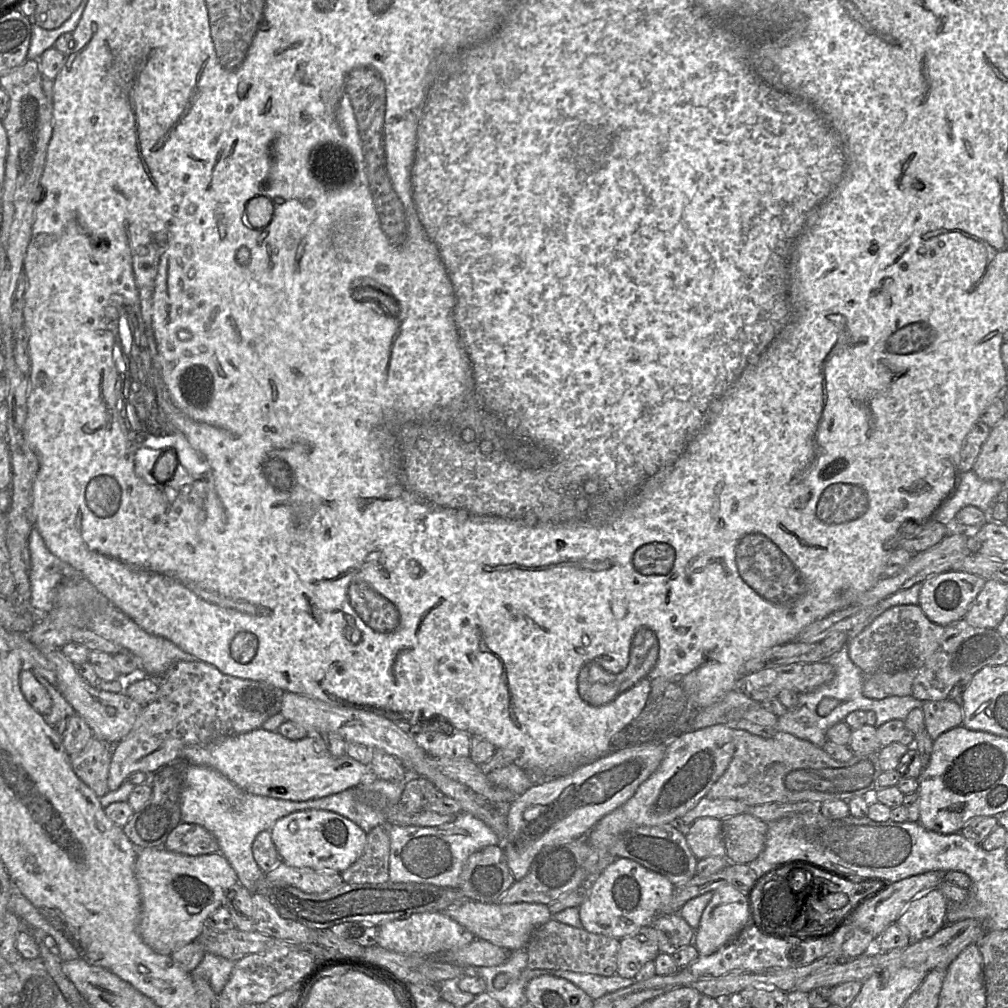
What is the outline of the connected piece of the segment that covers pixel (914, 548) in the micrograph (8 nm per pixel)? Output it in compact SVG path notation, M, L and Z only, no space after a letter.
M930 518L924 522L904 522L895 534L895 547L915 554L926 551L951 535L947 527Z

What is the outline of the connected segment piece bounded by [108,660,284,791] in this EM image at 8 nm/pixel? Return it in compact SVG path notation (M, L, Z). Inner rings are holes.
M199 660L177 662L156 681L157 697L143 706L131 731L113 746L108 774L109 791L117 790L134 772L155 773L172 761L180 761L181 751L187 746L207 746L260 728L267 719L280 712L284 695L283 690L268 683L226 675Z

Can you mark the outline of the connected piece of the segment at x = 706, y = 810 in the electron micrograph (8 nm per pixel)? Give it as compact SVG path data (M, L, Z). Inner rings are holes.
M703 797L688 810L677 822L679 828L689 827L695 820L703 817L723 820L727 817L746 813L748 805L742 801L730 798L709 799Z

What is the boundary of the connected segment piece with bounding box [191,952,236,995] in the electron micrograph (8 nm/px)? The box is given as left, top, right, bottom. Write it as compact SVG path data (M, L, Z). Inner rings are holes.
M206 952L200 964L191 972L191 976L207 980L213 991L219 995L231 976L235 962Z

